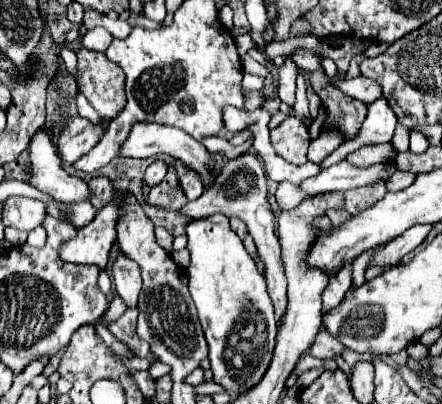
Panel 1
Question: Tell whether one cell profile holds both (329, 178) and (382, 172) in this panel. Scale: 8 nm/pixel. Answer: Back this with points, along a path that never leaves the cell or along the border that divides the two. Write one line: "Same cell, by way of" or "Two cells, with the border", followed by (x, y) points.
Same cell, by way of (331, 175)

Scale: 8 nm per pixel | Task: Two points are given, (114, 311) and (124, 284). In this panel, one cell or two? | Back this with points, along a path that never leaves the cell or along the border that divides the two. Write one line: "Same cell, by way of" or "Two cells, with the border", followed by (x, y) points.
Two cells, with the border (114, 291), (124, 300), (124, 303), (126, 303), (127, 307)

